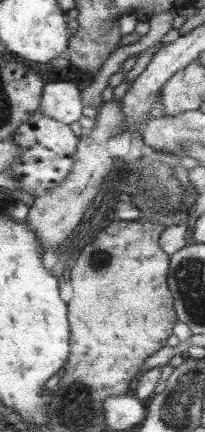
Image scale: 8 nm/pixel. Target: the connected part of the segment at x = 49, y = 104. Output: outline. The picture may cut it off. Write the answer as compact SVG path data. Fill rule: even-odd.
M50 79L45 85L40 109L51 118L72 125L80 117L84 117L82 109L85 105L82 94L83 90L74 83Z

